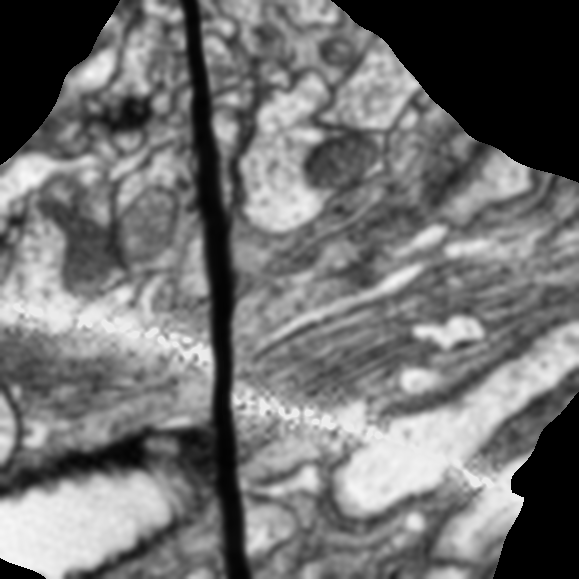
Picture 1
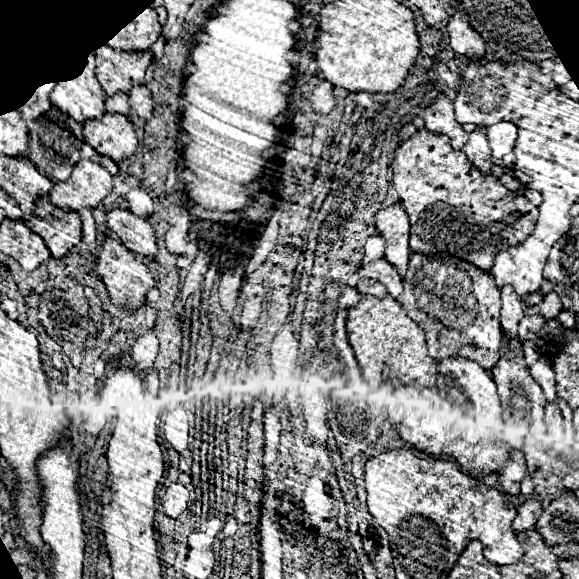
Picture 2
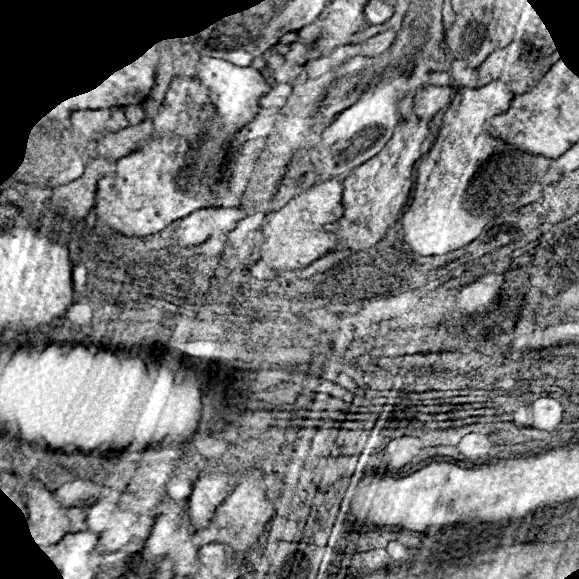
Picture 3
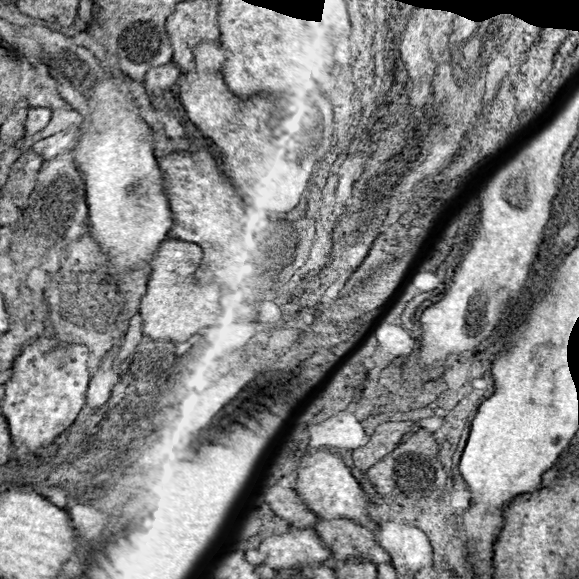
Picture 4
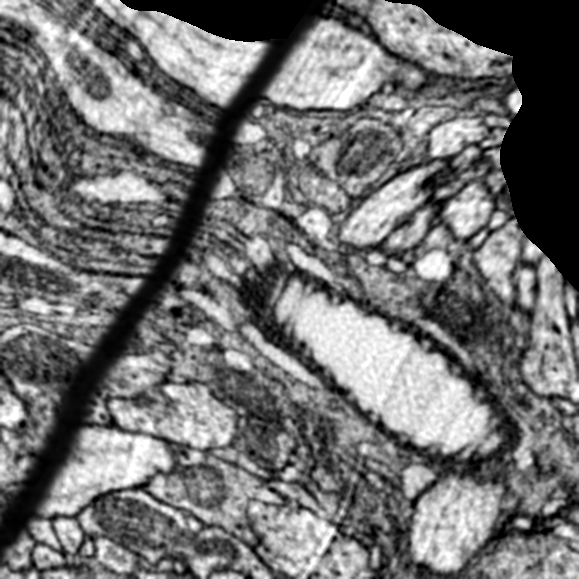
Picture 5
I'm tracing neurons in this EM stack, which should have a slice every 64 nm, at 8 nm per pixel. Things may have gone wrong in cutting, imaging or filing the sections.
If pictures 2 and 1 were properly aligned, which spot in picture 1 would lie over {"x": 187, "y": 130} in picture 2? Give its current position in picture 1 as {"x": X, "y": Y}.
{"x": 136, "y": 545}

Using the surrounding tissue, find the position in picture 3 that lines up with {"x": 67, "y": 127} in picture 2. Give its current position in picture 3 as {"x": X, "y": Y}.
{"x": 115, "y": 564}

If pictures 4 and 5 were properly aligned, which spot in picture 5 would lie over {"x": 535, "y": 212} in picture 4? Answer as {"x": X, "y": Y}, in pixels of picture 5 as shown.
{"x": 112, "y": 69}

